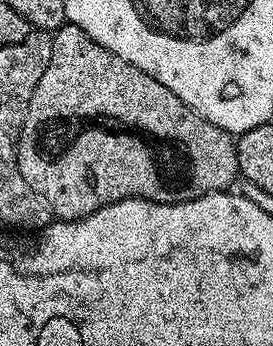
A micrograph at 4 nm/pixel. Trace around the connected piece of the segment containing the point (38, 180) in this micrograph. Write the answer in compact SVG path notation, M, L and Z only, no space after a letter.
M66 22L53 33L53 38L52 62L48 62L48 70L44 70L40 82L36 82L36 90L32 90L32 102L28 102L28 114L24 118L22 133L18 136L18 165L20 174L24 174L24 182L28 182L30 189L40 194L40 198L44 198L44 202L57 219L78 220L109 204L135 198L151 200L157 204L179 204L213 192L225 192L239 179L237 164L239 145L234 142L235 137L231 133L220 130L220 126L212 126L212 122L196 114L196 110L180 102L180 98L176 98L176 94L172 94L168 86L164 86L148 73L141 72L132 62L112 54L112 50L100 46L100 42L88 38L88 34L80 30L80 26Z

